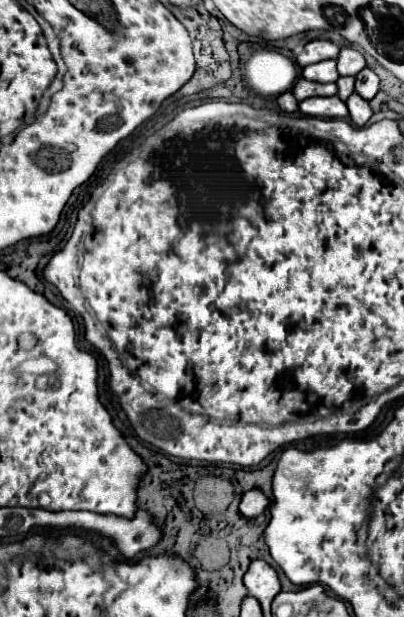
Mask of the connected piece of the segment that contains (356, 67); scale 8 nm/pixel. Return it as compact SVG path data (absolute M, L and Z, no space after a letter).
M341 48L337 56L337 70L341 76L357 76L365 68L365 58L355 48Z

